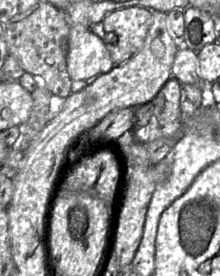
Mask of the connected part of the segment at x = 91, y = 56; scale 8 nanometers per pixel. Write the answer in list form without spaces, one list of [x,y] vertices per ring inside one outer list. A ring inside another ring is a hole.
[[[72,25],[67,56],[74,90],[82,89],[96,77],[110,72],[115,64],[103,40],[90,28]]]

